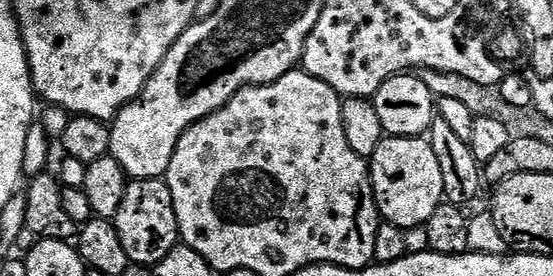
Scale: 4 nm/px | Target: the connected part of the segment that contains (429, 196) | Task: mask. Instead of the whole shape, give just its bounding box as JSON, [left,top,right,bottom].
[371,136,446,231]

